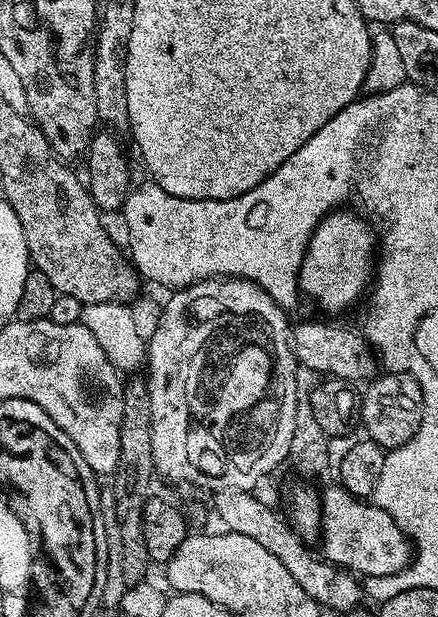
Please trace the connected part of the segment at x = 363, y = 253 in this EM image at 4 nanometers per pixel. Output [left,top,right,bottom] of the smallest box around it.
[298,208,376,314]

